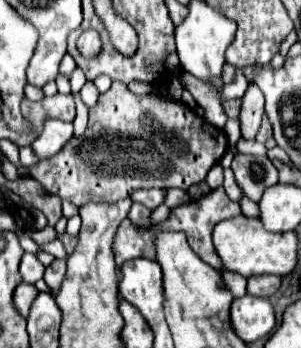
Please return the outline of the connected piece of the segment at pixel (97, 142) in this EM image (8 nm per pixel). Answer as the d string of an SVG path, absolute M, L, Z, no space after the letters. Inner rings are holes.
M114 82L112 88L100 94L96 106L90 110L88 130L84 136L72 136L64 148L38 164L30 166L30 176L40 180L48 192L70 200L76 206L86 202L118 202L138 188L180 188L188 190L192 184L204 182L208 170L220 162L226 152L226 136L222 130L208 124L192 108L174 98L164 96L136 96L126 84Z

